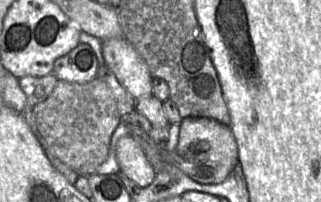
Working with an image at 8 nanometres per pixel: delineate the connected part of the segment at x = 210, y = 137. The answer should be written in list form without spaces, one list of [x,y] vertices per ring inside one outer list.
[[[182,118],[179,140],[172,152],[164,152],[164,149],[157,147],[149,135],[138,127],[131,127],[129,135],[138,142],[155,174],[165,167],[166,163],[170,163],[200,184],[219,184],[226,180],[239,163],[237,143],[230,127],[212,118]]]

